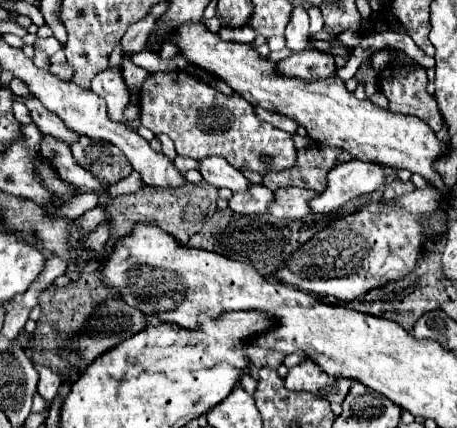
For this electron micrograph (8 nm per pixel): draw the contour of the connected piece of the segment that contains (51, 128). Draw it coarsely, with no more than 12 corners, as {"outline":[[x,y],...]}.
{"outline":[[27,100],[33,122],[43,134],[71,146],[79,134],[39,100]]}

